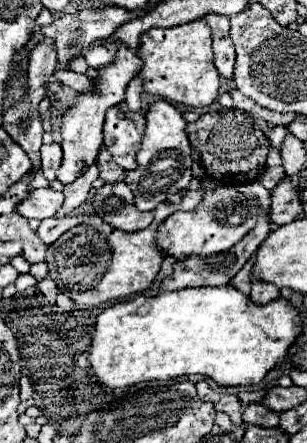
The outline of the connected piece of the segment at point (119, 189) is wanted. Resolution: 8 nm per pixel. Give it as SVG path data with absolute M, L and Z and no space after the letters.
M104 184L92 198L94 214L122 232L138 232L150 226L152 212L140 212L134 206L134 196L128 184Z

